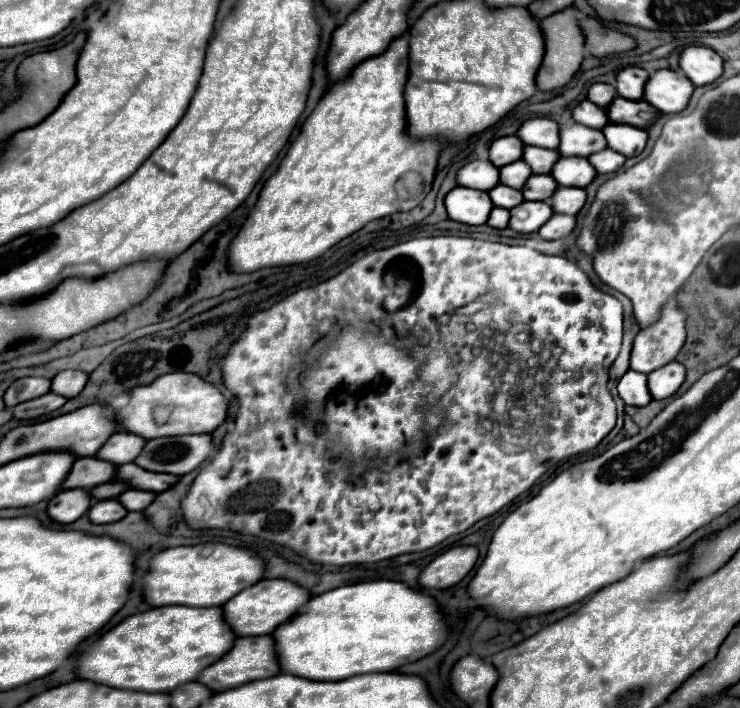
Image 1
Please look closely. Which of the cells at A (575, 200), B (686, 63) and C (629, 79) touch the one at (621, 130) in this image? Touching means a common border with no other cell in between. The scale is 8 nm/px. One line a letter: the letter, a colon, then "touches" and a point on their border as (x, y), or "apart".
A: apart
B: apart
C: apart

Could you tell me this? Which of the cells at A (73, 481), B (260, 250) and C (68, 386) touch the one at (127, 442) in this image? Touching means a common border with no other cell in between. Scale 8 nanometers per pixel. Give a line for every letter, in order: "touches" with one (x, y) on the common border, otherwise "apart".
A: touches (106, 460)
B: apart
C: apart

